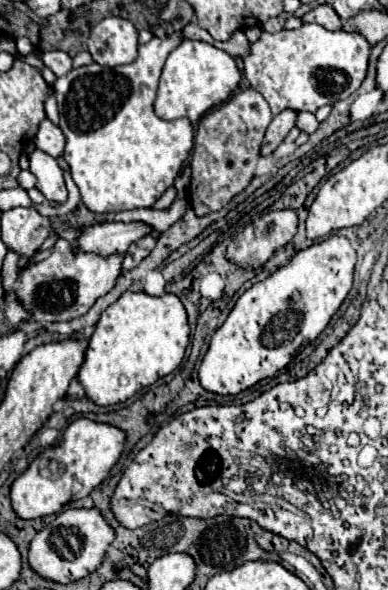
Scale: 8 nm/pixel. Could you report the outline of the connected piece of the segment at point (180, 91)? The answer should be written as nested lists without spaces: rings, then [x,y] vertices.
[[[184,39],[166,59],[158,85],[154,111],[162,119],[188,117],[196,125],[206,111],[224,103],[232,95],[240,79],[242,75],[236,65],[236,59],[230,57],[226,51],[204,41]]]

